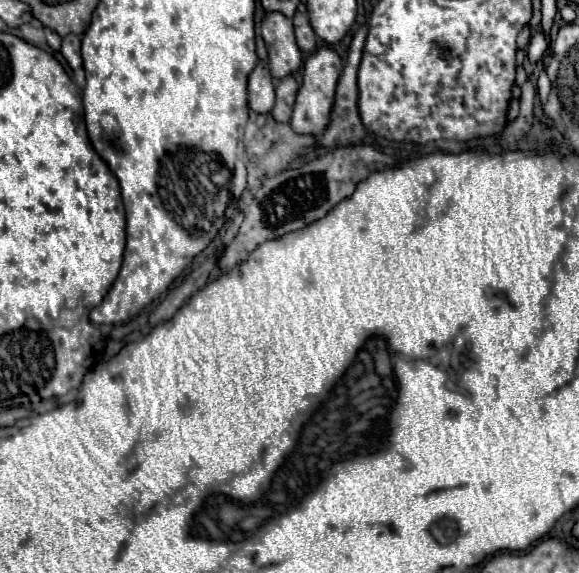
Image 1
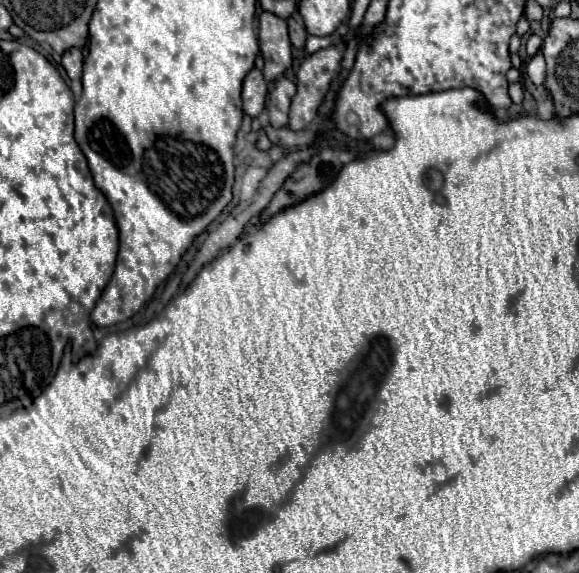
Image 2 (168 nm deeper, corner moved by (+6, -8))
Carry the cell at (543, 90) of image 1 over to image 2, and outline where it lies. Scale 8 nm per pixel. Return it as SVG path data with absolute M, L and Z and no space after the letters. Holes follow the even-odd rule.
M536 53L530 59L530 63L526 67L526 73L528 73L528 77L532 79L534 85L542 85L544 83L544 77L546 77L546 61L544 61L542 53Z

